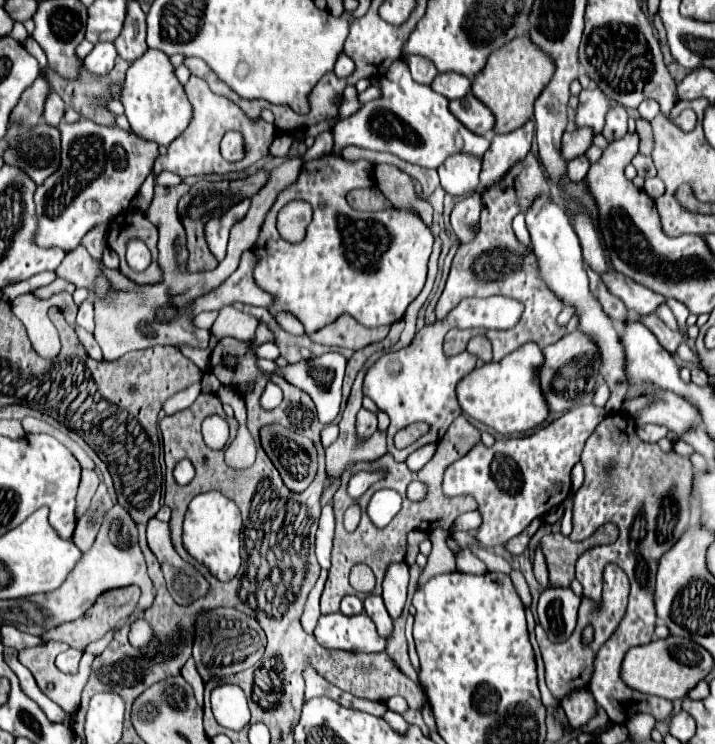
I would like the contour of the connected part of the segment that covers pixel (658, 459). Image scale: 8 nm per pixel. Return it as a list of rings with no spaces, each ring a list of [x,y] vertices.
[[[610,414],[604,418],[602,424],[598,424],[598,428],[586,440],[580,462],[584,464],[586,478],[584,478],[584,484],[574,494],[574,530],[570,534],[570,540],[584,540],[606,522],[616,524],[620,534],[618,534],[618,540],[614,544],[592,548],[578,558],[576,580],[582,584],[582,590],[584,590],[582,594],[586,598],[590,598],[592,602],[602,602],[602,570],[606,564],[610,564],[610,562],[618,564],[630,580],[630,598],[628,598],[626,614],[620,620],[614,634],[602,644],[602,648],[598,650],[598,654],[594,658],[594,672],[592,672],[592,678],[588,682],[588,692],[594,696],[598,706],[602,706],[606,710],[606,714],[610,716],[610,720],[614,724],[624,724],[632,712],[648,712],[656,720],[668,720],[672,714],[672,704],[668,700],[656,698],[656,696],[646,696],[646,694],[628,690],[626,686],[622,686],[622,682],[620,682],[620,658],[624,658],[624,654],[630,646],[642,646],[642,644],[650,642],[654,636],[656,610],[654,610],[652,594],[654,594],[654,582],[656,582],[656,566],[658,566],[660,556],[664,552],[668,552],[668,548],[672,548],[672,544],[676,544],[678,538],[688,528],[692,464],[688,458],[678,456],[676,452],[670,452],[670,454],[662,452],[658,444],[642,442],[636,436],[634,422],[624,414]]]

